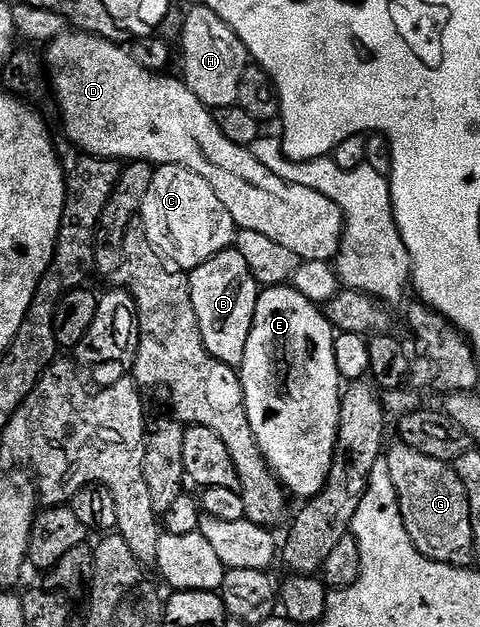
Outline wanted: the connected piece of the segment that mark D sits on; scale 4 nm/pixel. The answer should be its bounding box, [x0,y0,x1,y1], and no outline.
[45,30,345,261]

